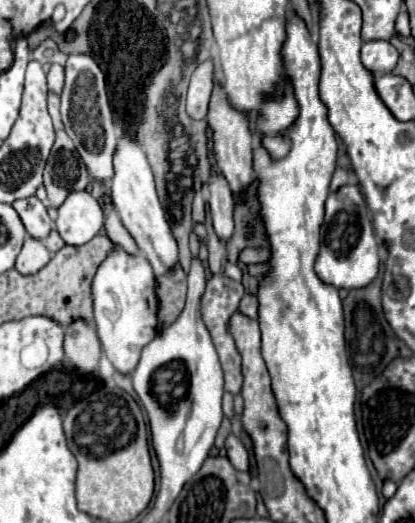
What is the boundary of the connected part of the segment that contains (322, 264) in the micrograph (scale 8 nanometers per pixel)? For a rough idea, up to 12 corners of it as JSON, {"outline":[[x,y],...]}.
{"outline":[[355,184],[325,202],[315,272],[363,288],[379,272],[379,244]]}

